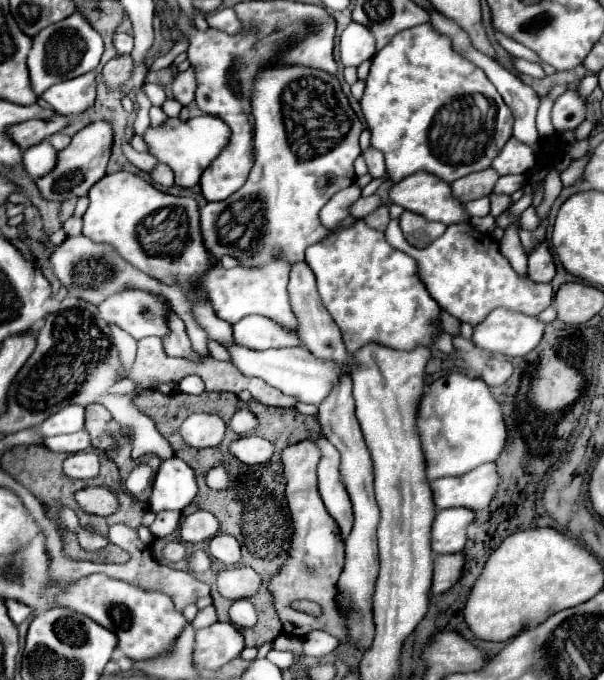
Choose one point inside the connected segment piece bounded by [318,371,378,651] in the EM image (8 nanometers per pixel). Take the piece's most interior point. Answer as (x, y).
(337, 418)

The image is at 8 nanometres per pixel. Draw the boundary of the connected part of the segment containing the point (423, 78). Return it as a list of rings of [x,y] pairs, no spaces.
[[[430,23],[398,33],[374,55],[360,105],[372,133],[372,147],[384,153],[386,171],[394,183],[418,171],[434,173],[452,183],[468,173],[490,167],[502,145],[512,137],[514,117],[486,73],[458,55],[452,49],[452,41],[436,33]]]

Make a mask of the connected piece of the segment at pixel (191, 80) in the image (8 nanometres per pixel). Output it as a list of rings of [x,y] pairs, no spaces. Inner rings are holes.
[[[194,67],[178,73],[178,77],[172,83],[172,93],[174,99],[178,99],[182,105],[188,105],[194,101],[194,91],[196,91],[196,73]]]

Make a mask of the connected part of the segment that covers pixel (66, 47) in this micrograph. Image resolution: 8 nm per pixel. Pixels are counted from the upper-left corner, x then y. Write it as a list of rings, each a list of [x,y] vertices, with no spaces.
[[[78,13],[42,29],[38,35],[32,37],[32,49],[28,53],[28,71],[30,71],[30,83],[34,93],[40,95],[54,83],[74,79],[78,75],[94,71],[100,63],[102,51],[104,51],[102,37]]]

